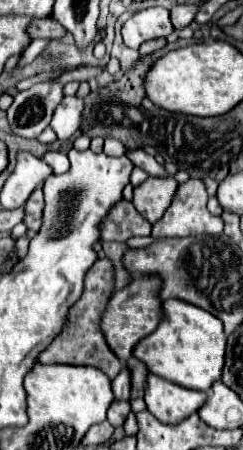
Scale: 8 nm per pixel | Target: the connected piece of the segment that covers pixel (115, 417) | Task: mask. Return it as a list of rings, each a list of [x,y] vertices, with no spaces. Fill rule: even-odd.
[[[113,401],[109,411],[107,411],[107,421],[113,425],[113,427],[119,427],[125,423],[127,415],[129,415],[131,407],[129,407],[129,401]]]

